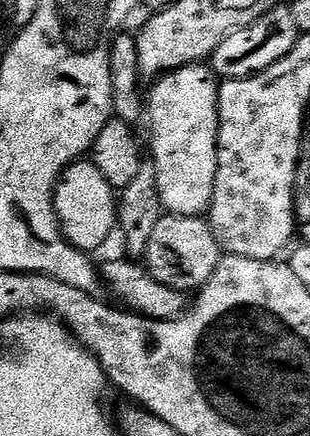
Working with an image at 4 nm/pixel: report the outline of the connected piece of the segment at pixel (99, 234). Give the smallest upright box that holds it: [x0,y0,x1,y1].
[55,160,117,252]

